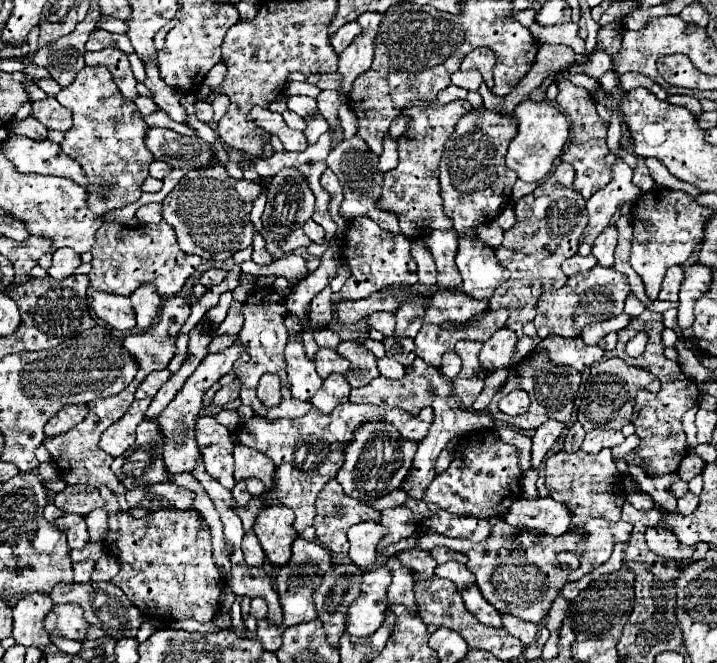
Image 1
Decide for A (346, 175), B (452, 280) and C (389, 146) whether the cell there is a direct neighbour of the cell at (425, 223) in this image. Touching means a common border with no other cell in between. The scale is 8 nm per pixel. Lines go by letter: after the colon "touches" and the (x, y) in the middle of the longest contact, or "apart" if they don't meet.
A: touches (385, 209)
B: touches (436, 229)
C: touches (397, 158)

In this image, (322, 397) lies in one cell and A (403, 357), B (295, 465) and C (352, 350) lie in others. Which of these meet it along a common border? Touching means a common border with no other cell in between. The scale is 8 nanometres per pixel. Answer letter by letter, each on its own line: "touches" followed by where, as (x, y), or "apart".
A: apart
B: touches (331, 411)
C: touches (347, 381)

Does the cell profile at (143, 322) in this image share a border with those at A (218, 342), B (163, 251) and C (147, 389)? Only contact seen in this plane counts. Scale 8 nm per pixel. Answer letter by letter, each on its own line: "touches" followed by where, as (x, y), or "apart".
A: apart
B: touches (153, 286)
C: apart

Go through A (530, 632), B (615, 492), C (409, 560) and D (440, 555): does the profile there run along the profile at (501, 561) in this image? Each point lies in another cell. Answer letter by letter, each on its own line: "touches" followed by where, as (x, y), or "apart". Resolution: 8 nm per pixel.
A: touches (520, 617)
B: touches (595, 517)
C: touches (423, 549)
D: touches (451, 549)

